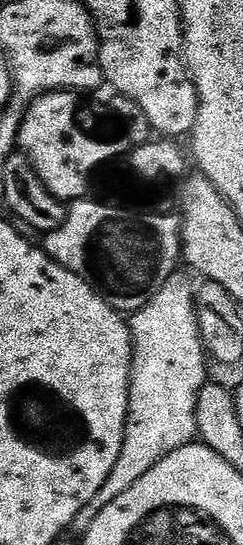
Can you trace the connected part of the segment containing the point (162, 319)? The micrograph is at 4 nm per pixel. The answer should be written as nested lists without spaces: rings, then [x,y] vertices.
[[[175,273],[156,289],[156,293],[150,300],[129,316],[130,340],[132,341],[132,361],[130,362],[130,396],[128,397],[128,417],[126,418],[126,428],[124,429],[124,445],[120,449],[120,458],[116,460],[116,465],[112,468],[112,473],[108,473],[108,481],[92,497],[92,501],[78,514],[76,520],[79,528],[89,527],[91,521],[100,514],[124,489],[132,489],[152,465],[156,465],[168,453],[180,449],[184,445],[195,442],[198,434],[196,425],[196,401],[203,385],[208,381],[206,375],[206,363],[208,356],[205,347],[202,345],[202,334],[198,324],[198,314],[194,308],[194,288],[195,284],[190,283],[189,274]]]

